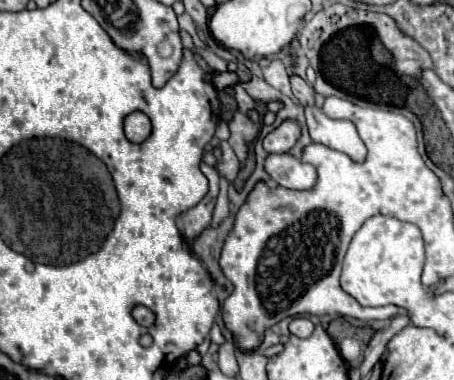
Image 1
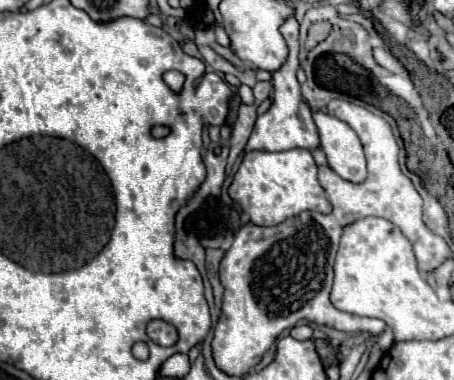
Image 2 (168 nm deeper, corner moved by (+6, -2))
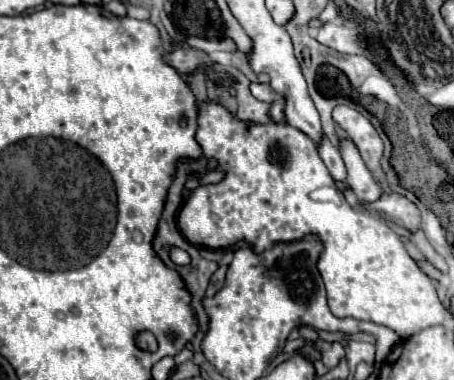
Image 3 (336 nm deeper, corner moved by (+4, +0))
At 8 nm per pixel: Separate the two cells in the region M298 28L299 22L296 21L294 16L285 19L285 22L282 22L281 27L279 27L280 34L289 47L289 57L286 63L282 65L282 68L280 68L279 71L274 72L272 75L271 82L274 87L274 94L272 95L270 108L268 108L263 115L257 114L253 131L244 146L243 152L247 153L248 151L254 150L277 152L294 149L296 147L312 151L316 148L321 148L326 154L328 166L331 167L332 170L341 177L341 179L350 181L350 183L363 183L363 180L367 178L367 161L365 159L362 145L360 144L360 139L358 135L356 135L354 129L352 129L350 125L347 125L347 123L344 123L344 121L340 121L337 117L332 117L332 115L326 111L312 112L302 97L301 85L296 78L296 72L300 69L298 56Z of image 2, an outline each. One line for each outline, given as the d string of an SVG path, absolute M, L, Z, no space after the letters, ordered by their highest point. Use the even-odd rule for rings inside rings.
M294 16L285 19L279 27L280 34L289 47L289 57L279 71L272 75L274 87L270 108L263 115L257 114L253 131L244 146L244 153L254 150L262 151L286 151L296 147L312 151L321 148L319 143L319 132L314 122L313 112L302 97L301 85L297 81L297 70L299 70L299 22Z
M326 111L313 112L318 127L319 143L326 154L328 166L341 179L363 183L367 178L367 161L360 139L350 125Z

